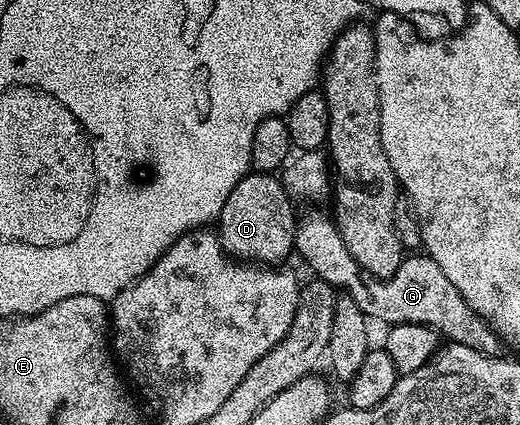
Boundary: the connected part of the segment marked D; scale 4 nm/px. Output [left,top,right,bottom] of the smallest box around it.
[218,171,298,266]

